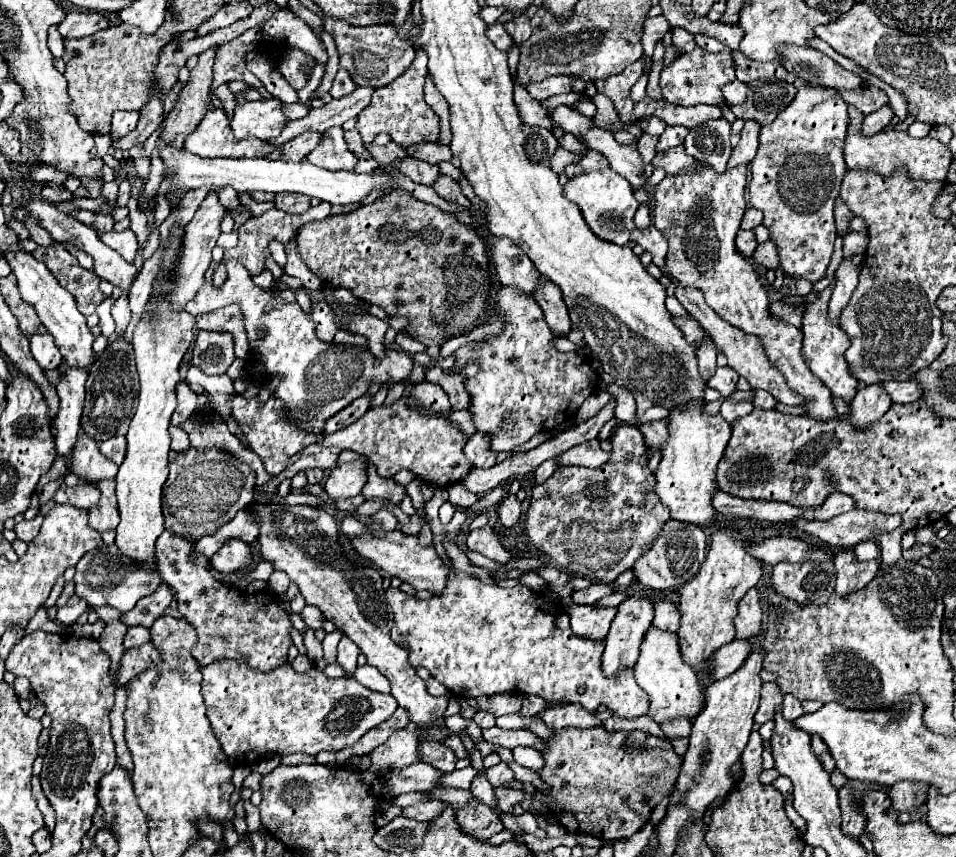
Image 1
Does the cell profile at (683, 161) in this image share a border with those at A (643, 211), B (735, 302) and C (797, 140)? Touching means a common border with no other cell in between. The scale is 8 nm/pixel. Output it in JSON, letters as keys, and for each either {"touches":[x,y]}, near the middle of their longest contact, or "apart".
{"A":"apart","B":{"touches":[683,169]},"C":"apart"}

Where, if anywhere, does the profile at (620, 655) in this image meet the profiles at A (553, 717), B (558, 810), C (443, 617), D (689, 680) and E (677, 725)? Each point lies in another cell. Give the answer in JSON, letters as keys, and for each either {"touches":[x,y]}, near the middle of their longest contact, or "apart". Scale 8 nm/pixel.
{"A":"apart","B":"apart","C":{"touches":[601,664]},"D":{"touches":[641,645]},"E":"apart"}

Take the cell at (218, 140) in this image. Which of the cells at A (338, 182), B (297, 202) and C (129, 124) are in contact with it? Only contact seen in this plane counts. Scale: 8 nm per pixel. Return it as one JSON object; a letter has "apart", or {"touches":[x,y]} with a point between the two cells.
{"A":{"touches":[221,158]},"B":"apart","C":"apart"}

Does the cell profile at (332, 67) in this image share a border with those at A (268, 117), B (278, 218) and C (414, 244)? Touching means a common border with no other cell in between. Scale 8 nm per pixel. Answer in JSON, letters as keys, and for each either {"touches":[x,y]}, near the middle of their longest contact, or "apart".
{"A":"apart","B":"apart","C":"apart"}

